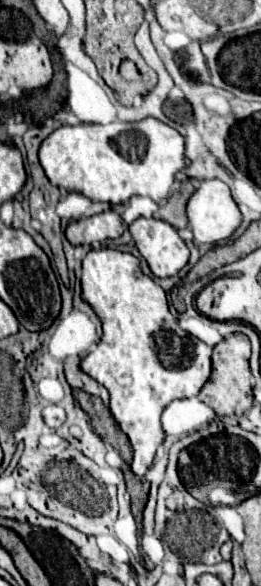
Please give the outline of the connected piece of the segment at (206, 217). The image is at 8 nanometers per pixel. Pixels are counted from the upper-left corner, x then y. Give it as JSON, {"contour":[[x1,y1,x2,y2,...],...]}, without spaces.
{"contour":[[202,180,200,188,188,200,188,228,202,244,218,244,229,240,242,222,240,208,232,200,230,188,222,180]]}

